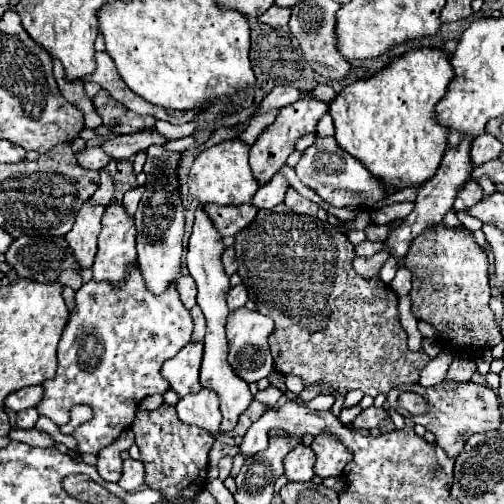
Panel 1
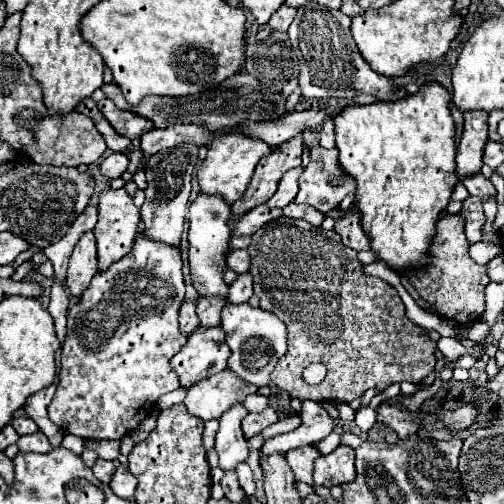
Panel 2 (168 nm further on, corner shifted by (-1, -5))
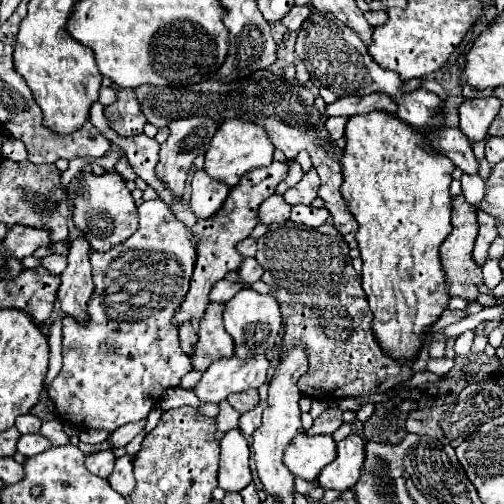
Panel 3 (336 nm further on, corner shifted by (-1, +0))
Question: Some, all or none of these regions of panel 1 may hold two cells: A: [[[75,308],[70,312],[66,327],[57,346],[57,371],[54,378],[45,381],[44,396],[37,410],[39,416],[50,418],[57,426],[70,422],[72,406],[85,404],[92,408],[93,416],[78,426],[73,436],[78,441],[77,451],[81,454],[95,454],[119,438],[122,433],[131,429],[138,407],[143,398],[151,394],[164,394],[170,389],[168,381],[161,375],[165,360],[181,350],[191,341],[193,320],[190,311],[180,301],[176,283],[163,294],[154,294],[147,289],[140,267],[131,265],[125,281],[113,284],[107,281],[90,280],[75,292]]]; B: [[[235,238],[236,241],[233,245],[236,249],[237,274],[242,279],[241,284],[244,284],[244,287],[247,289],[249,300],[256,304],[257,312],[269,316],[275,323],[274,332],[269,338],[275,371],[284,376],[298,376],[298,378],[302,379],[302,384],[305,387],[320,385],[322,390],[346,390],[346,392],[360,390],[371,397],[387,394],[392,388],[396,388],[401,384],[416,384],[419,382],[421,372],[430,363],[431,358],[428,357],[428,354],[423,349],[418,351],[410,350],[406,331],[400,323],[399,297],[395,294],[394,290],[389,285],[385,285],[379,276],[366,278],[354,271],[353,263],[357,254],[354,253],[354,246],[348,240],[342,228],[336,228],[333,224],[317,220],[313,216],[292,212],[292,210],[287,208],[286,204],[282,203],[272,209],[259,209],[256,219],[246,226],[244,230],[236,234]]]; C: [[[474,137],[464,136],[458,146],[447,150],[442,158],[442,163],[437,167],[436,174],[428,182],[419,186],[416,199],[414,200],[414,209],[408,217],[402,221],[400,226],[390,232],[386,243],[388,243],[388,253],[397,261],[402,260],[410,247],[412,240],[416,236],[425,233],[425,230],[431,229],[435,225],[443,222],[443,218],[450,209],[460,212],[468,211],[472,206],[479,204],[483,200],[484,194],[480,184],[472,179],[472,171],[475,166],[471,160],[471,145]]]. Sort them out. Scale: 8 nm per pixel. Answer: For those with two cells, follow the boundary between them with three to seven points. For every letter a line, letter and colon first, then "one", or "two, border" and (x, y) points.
A: one
B: one
C: two, border (471, 179), (456, 192), (452, 208)

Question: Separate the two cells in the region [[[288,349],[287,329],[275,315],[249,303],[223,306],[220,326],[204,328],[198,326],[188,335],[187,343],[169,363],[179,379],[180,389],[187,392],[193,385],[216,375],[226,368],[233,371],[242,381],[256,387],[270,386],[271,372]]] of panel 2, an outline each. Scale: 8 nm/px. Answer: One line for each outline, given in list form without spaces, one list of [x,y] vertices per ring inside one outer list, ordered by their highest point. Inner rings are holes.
[[[226,301],[221,310],[220,327],[225,332],[226,342],[230,348],[227,368],[246,383],[258,388],[270,386],[271,372],[288,349],[285,324],[260,307],[252,307],[249,303],[235,305]]]
[[[198,326],[169,363],[179,379],[180,389],[187,392],[196,383],[224,371],[229,357],[230,348],[222,328]]]

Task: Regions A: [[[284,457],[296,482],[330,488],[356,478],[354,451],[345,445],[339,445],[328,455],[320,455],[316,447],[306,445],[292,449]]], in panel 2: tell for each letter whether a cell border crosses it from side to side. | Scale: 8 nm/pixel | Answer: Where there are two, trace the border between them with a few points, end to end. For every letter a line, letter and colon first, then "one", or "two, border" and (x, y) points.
A: two, border (320, 455), (313, 462), (314, 483)

